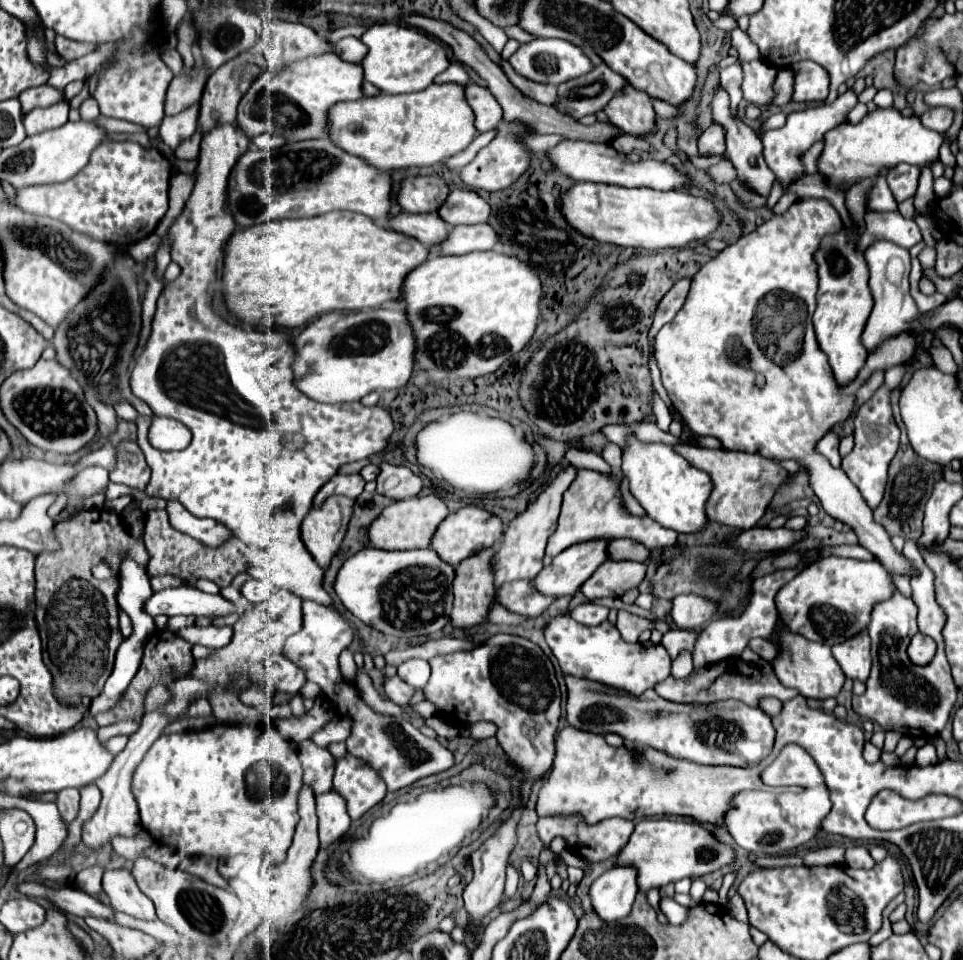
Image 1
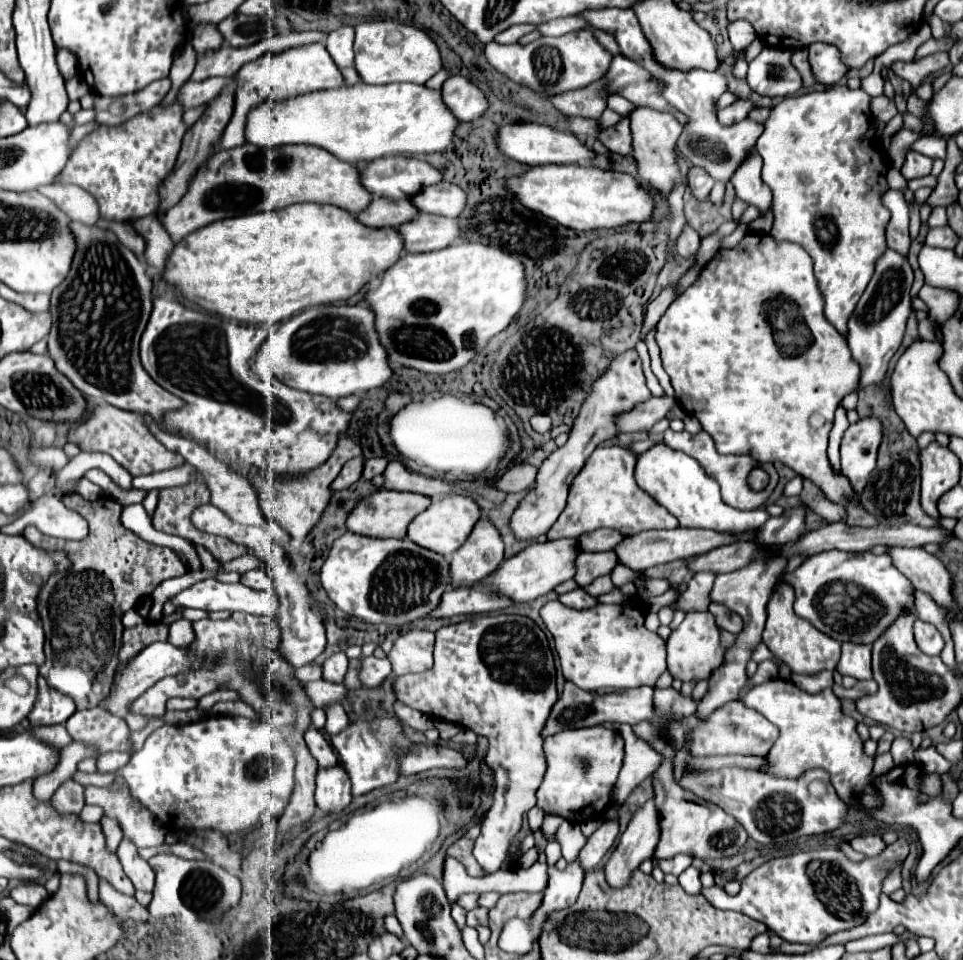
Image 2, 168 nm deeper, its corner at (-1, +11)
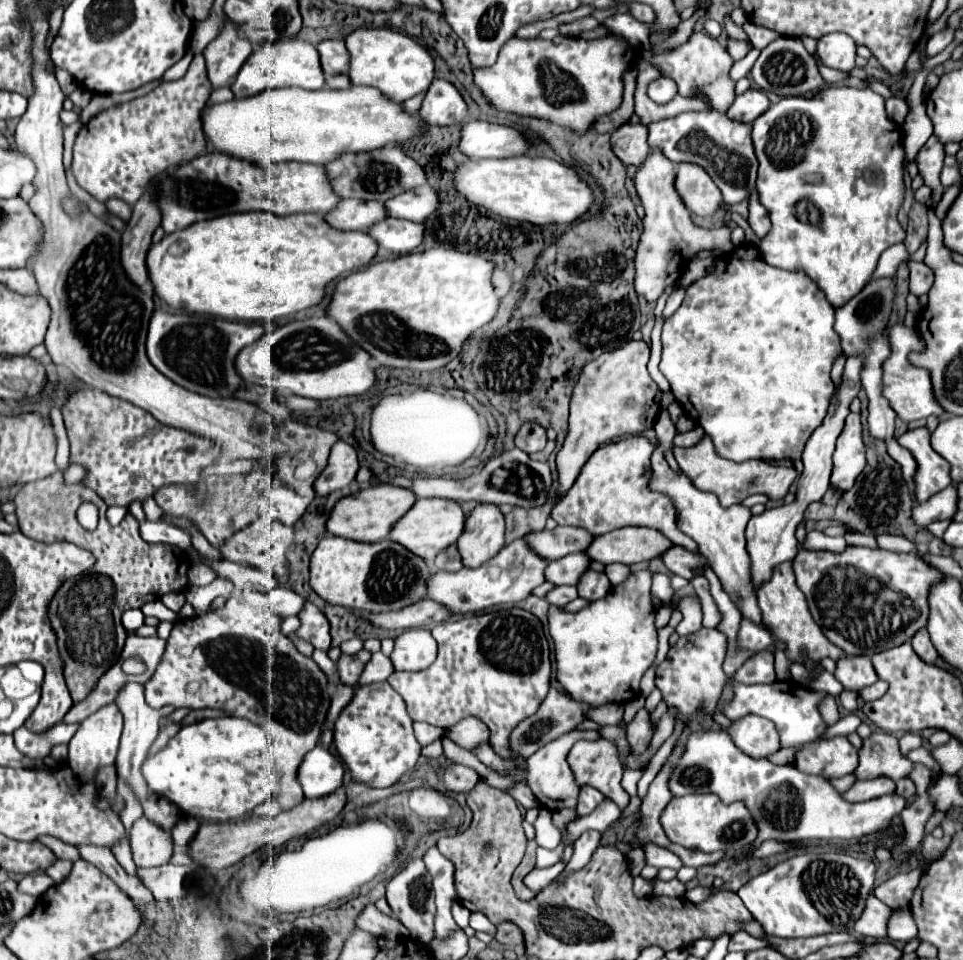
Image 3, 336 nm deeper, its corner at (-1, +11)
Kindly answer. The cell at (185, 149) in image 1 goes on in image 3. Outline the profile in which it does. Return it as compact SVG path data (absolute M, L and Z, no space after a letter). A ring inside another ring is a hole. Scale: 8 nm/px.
M228 87L216 89L216 91L212 91L206 107L208 107L208 105L216 105L216 103L226 103L226 101L232 101L232 99L234 99L234 93L232 93Z

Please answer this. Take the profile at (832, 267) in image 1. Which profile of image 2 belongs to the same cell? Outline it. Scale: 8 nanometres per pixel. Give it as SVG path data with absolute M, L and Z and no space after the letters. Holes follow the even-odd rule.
M838 83L838 85L832 85L824 91L812 91L812 93L804 93L804 95L798 95L798 97L784 97L776 107L772 107L770 111L770 117L766 119L764 123L764 133L760 135L758 143L756 143L756 149L758 149L758 155L762 157L764 161L764 167L762 167L762 181L772 189L772 195L774 195L774 201L772 201L772 213L774 213L774 223L772 223L772 229L770 229L770 235L776 239L776 241L792 241L792 243L798 243L802 245L808 255L814 259L814 273L816 273L816 279L820 283L820 289L822 289L822 295L824 295L824 301L826 301L826 307L824 307L824 313L826 313L826 319L842 333L846 335L846 317L850 317L850 313L854 311L854 305L858 303L858 297L864 293L872 273L874 273L874 265L876 261L884 255L886 251L886 225L890 221L890 211L884 207L882 203L882 195L886 193L888 189L888 183L886 183L886 173L890 169L890 163L886 161L888 155L882 147L882 141L878 137L866 137L866 131L870 129L872 125L872 111L870 111L870 95L862 89L848 89L844 83Z

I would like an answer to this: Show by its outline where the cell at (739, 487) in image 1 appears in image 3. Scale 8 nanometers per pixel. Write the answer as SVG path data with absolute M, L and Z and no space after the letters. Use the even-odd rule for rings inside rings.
M708 435L700 441L700 445L692 445L690 449L682 449L682 447L676 447L676 445L672 449L674 449L674 457L676 457L680 469L692 479L692 483L700 491L716 493L722 507L742 503L746 497L756 495L756 493L764 493L770 499L784 499L790 485L798 477L794 467L776 467L776 465L770 465L766 461L734 463L734 461L728 461L728 459L722 459L714 453L714 445L712 445Z

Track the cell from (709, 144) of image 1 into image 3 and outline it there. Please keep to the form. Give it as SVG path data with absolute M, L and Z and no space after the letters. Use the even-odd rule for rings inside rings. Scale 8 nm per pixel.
M748 89L746 93L736 97L736 101L726 111L726 115L734 121L752 123L754 119L760 117L760 113L764 113L768 109L768 105L770 105L770 101L768 101L766 93L762 93L758 89Z

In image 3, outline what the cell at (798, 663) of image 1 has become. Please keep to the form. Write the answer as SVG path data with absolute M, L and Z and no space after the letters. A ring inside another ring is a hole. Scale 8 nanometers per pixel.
M782 563L774 569L772 579L760 587L758 591L758 607L762 611L762 623L766 625L766 629L784 643L784 653L792 663L804 663L804 661L814 661L818 663L824 657L830 657L834 661L838 661L844 653L842 649L838 649L824 633L822 629L814 623L808 605L806 605L806 597L804 593L798 589L796 579L794 579L794 571L790 563Z

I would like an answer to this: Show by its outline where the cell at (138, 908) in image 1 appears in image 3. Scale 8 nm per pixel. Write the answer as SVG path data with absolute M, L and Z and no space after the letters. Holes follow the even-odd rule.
M140 817L128 831L128 841L136 867L158 867L166 865L172 857L170 833Z

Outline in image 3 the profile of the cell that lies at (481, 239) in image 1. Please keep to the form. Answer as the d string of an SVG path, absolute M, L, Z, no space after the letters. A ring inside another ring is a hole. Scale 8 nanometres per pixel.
M388 217L376 223L368 233L378 241L380 247L386 247L398 255L406 255L424 243L426 231L428 229L424 223Z

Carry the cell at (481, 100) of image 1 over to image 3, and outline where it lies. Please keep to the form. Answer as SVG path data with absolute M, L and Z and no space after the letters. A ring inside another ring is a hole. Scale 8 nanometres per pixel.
M434 79L422 101L420 115L428 125L462 123L468 117L468 105L450 81Z

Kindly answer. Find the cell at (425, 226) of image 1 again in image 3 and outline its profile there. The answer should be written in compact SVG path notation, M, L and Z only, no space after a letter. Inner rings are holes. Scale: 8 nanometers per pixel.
M342 199L338 207L324 217L340 231L368 231L370 225L388 219L386 207L380 201L350 201Z

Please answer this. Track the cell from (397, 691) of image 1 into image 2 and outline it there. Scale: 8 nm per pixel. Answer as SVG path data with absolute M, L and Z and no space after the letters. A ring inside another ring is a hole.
M362 657L360 659L360 681L364 687L378 687L392 673L388 659Z

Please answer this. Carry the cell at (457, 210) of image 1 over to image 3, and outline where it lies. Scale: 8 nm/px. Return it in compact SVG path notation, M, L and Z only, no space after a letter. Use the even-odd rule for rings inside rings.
M420 185L418 189L410 189L390 201L384 203L390 217L402 217L410 221L426 221L434 209L438 209L438 193L430 189L430 185Z

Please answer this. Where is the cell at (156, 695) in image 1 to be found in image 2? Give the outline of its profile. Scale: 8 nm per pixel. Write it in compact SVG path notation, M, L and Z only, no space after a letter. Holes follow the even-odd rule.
M232 613L224 621L212 621L212 619L200 619L192 623L194 629L194 641L184 647L196 655L204 655L206 661L200 669L190 669L176 677L164 677L154 687L144 691L132 705L134 713L158 717L166 711L166 701L172 697L190 697L200 699L212 691L218 689L232 689L240 695L244 703L250 703L252 709L260 711L264 721L274 721L282 733L286 733L286 741L294 751L296 757L296 785L290 797L288 807L284 809L278 831L288 831L294 825L302 825L314 815L316 803L314 803L314 779L318 771L316 759L310 755L304 733L310 727L312 711L316 705L308 697L304 683L296 679L294 667L282 657L280 651L268 651L262 647L262 639L268 631L268 617L256 617L248 613ZM266 653L266 655L264 655Z

